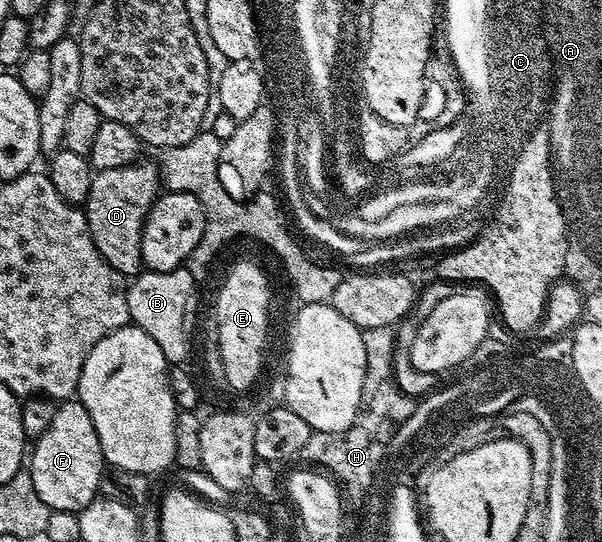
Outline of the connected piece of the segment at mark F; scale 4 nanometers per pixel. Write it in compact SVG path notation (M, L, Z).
M63 401L56 406L52 424L42 436L34 440L29 451L29 468L32 485L39 488L44 508L52 512L79 513L100 494L99 482L103 479L105 460L103 450L93 429L89 413L78 401Z

